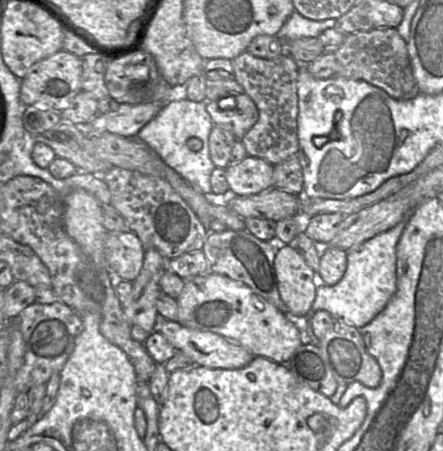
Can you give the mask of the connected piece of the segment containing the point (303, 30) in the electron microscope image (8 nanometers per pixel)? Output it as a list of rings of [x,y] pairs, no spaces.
[[[294,10],[277,36],[285,44],[286,51],[287,42],[303,37],[318,37],[326,29],[334,28],[336,21],[332,18],[321,21],[310,20]]]

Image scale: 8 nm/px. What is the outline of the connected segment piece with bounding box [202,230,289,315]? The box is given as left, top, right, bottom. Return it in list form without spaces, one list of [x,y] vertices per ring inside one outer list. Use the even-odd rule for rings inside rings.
[[[247,230],[210,232],[203,246],[203,253],[209,263],[211,273],[227,276],[243,283],[257,295],[275,306],[282,313],[289,315],[288,308],[280,297],[275,271],[277,243],[258,239]]]

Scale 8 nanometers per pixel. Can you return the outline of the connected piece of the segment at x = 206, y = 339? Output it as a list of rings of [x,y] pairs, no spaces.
[[[159,314],[156,317],[155,332],[163,334],[177,351],[187,355],[195,365],[211,369],[240,369],[246,367],[255,358],[252,353],[236,341],[230,341],[213,332],[185,327]]]

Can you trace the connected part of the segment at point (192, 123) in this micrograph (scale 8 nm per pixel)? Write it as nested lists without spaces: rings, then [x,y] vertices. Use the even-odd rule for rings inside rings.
[[[181,93],[168,98],[161,110],[146,123],[136,137],[151,148],[168,166],[180,174],[191,186],[203,194],[212,193],[211,173],[216,168],[210,158],[209,136],[214,123],[206,110],[206,102],[194,102]],[[190,138],[202,141],[202,147],[193,151],[187,146]]]

